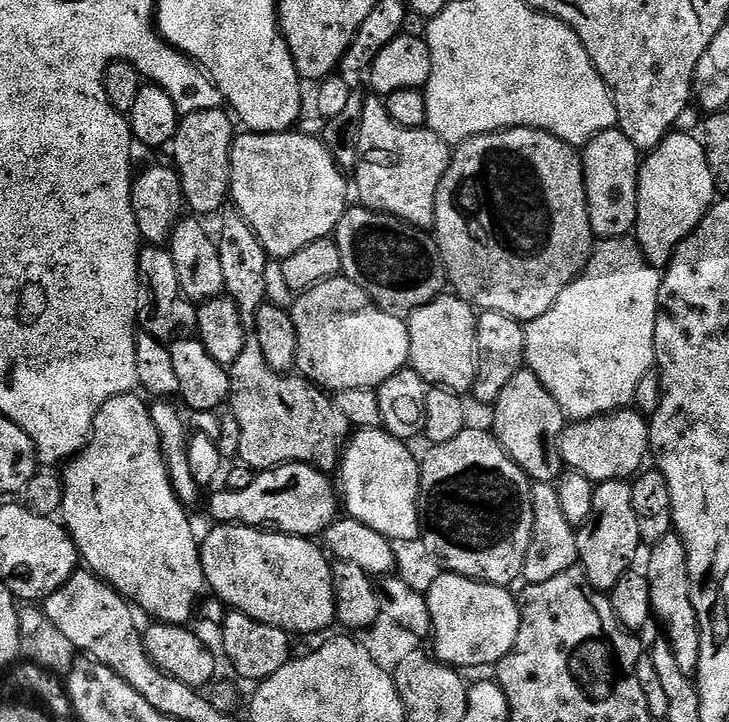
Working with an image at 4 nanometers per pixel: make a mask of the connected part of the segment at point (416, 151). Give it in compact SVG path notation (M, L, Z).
M375 99L364 100L360 137L356 143L357 153L361 157L368 156L372 167L360 184L359 203L377 214L394 216L421 230L431 229L436 223L438 190L452 161L453 149L426 126L398 126L398 122L388 117L385 101Z

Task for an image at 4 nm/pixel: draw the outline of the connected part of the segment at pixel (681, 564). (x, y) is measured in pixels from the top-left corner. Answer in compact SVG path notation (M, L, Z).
M670 534L657 544L651 545L648 556L648 585L650 586L650 602L652 615L664 627L666 637L674 658L682 674L695 677L698 658L700 657L700 627L694 610L694 602L690 598L690 578L688 577L688 559L684 544L679 536Z

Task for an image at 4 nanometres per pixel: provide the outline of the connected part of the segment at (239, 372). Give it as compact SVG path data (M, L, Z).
M249 334L242 354L230 366L230 405L242 430L239 459L255 470L277 464L313 464L321 470L335 469L350 436L348 416L338 414L332 396L300 374L275 372L262 358L258 338Z

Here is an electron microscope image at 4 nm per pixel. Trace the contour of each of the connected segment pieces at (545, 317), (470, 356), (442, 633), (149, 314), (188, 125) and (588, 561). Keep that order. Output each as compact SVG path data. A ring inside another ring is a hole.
M604 238L593 247L592 255L588 257L587 268L575 280L569 282L562 294L558 294L554 306L550 306L550 310L546 310L546 314L542 314L536 320L527 321L524 328L524 358L527 367L539 378L542 386L554 398L554 402L558 402L569 421L593 420L595 416L606 416L610 412L627 409L635 401L638 382L642 382L647 372L653 371L656 362L656 318L660 315L661 279L661 273L644 259L644 251L635 239Z
M441 294L421 308L411 309L409 316L412 317L406 320L410 340L408 364L412 371L433 389L471 393L476 380L477 309L455 294Z
M444 572L430 586L426 599L428 613L432 619L431 651L439 663L449 668L484 668L487 664L499 665L501 658L510 654L520 629L520 605L515 595L511 596L507 587L499 584L485 584L482 580L471 580L465 576L455 576L452 572Z
M144 246L140 249L140 261L138 262L138 274L140 275L140 297L138 298L138 310L136 318L139 327L149 332L154 338L165 342L188 334L196 327L197 305L187 300L182 294L178 282L178 270L174 270L174 258L167 247Z
M224 108L198 110L181 119L170 145L172 156L176 159L174 167L180 174L180 191L184 194L187 211L192 211L189 213L200 218L217 215L224 200L226 204L230 196L234 139L231 119L233 120L233 117Z
M605 480L595 485L589 517L585 519L582 530L577 531L576 541L578 554L583 558L582 567L594 588L610 590L633 567L636 544L639 545L641 539L634 518L632 486L628 480Z

